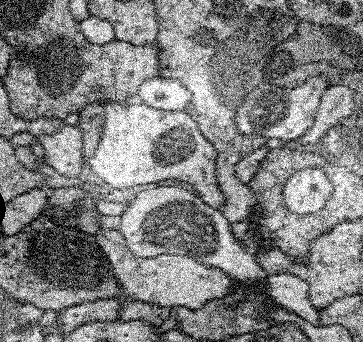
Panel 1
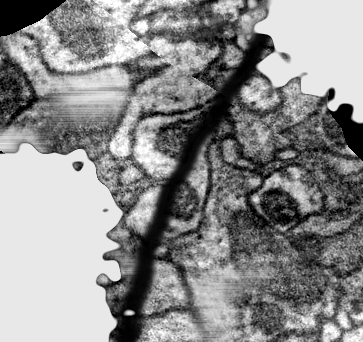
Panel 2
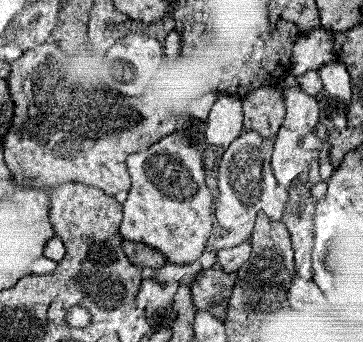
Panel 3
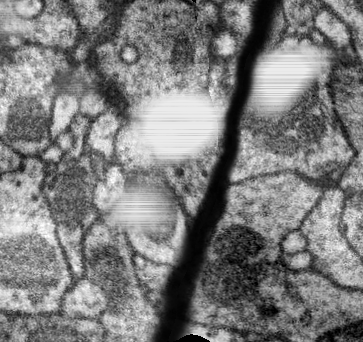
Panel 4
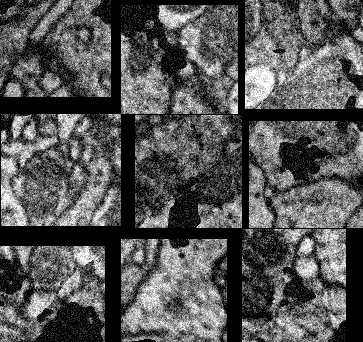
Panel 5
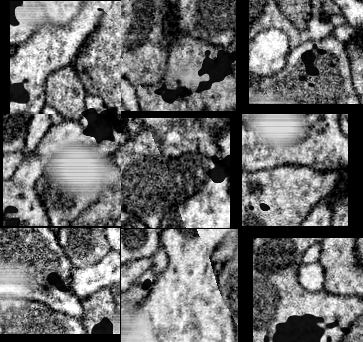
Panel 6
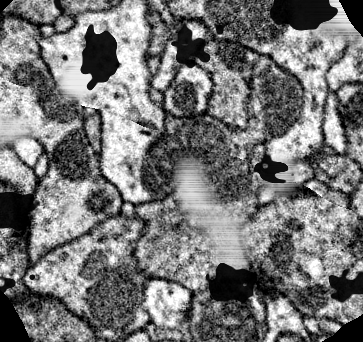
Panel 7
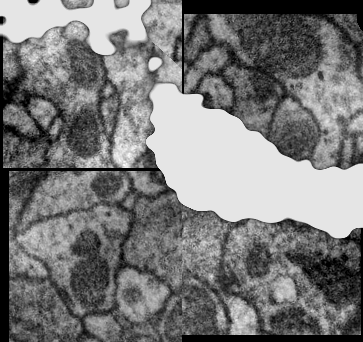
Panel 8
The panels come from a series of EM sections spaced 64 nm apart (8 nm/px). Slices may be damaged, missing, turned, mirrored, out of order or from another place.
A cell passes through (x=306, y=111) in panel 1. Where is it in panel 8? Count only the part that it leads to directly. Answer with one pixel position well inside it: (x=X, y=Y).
(x=139, y=297)

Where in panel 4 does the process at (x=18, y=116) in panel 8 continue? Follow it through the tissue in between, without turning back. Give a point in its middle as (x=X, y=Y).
(x=345, y=268)

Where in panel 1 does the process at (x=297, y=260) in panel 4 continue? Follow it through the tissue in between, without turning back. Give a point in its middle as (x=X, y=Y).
(x=79, y=11)

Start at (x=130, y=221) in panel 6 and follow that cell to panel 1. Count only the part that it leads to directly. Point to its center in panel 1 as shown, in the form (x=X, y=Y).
(x=168, y=219)

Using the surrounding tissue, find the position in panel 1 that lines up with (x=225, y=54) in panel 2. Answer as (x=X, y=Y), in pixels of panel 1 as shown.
(x=248, y=273)

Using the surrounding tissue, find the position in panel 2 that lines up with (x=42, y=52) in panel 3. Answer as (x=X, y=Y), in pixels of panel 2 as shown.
(x=332, y=283)

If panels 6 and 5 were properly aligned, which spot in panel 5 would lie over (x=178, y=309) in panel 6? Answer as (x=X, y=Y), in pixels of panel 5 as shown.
(x=170, y=290)

